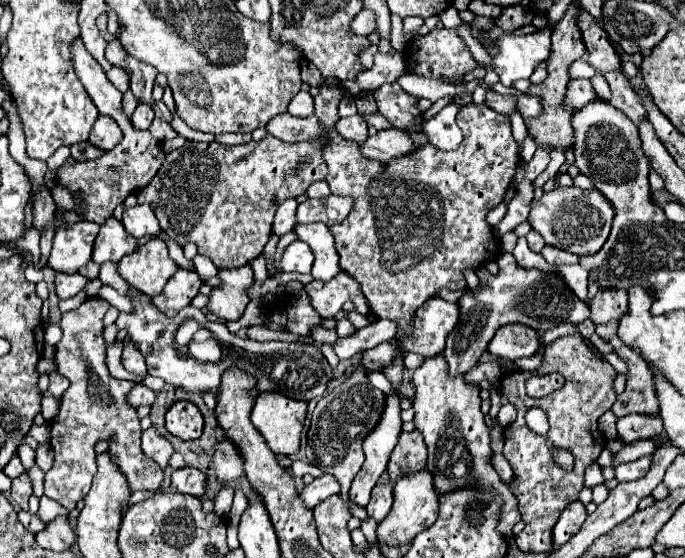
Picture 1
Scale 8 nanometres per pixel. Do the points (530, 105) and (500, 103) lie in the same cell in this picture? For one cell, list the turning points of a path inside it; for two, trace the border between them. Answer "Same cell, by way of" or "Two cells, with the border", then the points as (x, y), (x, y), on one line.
Two cells, with the border (492, 91), (497, 92), (497, 94), (504, 94), (511, 96), (512, 98), (515, 98), (517, 111)

